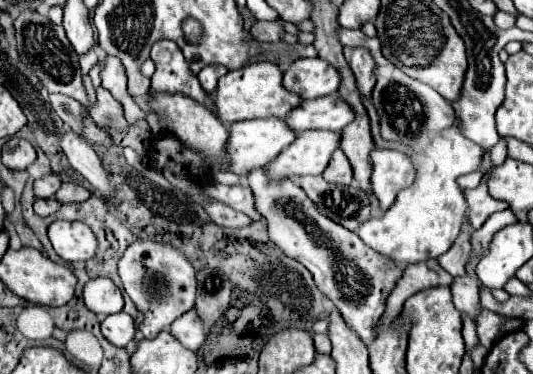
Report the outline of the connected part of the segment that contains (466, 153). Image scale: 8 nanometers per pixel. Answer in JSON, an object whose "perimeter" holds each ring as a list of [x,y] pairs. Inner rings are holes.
{"perimeter":[[[341,27],[339,41],[347,47],[369,49],[375,59],[377,85],[371,99],[379,113],[383,139],[401,141],[415,147],[415,155],[411,157],[417,169],[415,183],[403,189],[397,195],[395,203],[383,215],[365,221],[359,227],[357,235],[369,247],[373,247],[381,255],[395,259],[401,265],[437,259],[455,243],[467,213],[467,201],[461,187],[457,185],[457,177],[479,169],[483,149],[463,137],[463,133],[457,129],[457,115],[451,109],[449,101],[441,99],[441,95],[435,93],[431,87],[405,75],[397,65],[381,55],[379,39],[365,37],[365,33],[359,29]]]}

